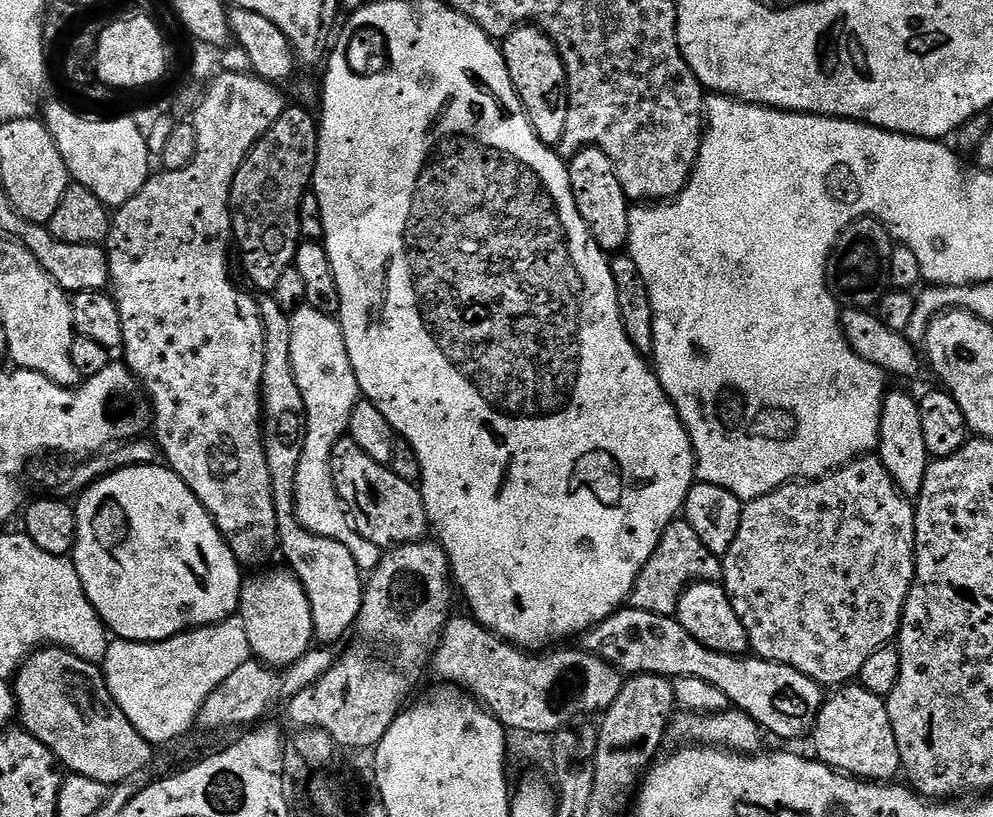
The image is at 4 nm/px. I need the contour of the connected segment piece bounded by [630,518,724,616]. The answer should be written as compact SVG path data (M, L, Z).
M677 518L672 521L670 526L666 526L666 530L662 534L662 538L658 542L654 554L650 554L650 562L646 562L646 566L642 566L642 570L634 582L634 590L630 597L630 604L631 607L637 608L638 610L646 610L650 614L675 616L680 595L690 585L720 584L723 579L724 566L721 557L714 555L710 550L706 550L706 545L702 542L702 538L698 538L698 534L694 534L694 526L690 526L688 521L683 518Z

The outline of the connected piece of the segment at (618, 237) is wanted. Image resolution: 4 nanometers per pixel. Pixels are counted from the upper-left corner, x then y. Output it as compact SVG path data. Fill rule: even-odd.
M583 148L567 161L567 166L578 214L582 214L588 223L594 242L598 242L605 254L619 253L628 242L630 201L622 190L622 182L618 182L614 162L610 162L610 158L600 148Z

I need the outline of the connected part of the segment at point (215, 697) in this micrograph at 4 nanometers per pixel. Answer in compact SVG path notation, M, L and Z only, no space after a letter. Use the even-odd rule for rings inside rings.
M313 647L302 658L298 658L298 662L294 662L286 669L276 671L255 659L248 660L242 666L238 666L238 670L234 670L234 674L230 674L230 678L226 678L226 682L222 682L222 686L218 686L214 694L210 694L210 698L206 698L200 711L199 727L216 732L219 728L240 728L243 724L252 726L263 721L260 719L271 710L275 700L293 700L298 693L306 690L306 686L318 682L322 674L332 669L334 656L328 652L331 651L327 647Z

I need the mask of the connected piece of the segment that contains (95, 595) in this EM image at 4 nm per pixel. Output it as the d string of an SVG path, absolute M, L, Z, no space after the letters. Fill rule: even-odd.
M159 463L143 464L137 468L116 468L101 476L79 493L80 501L75 501L76 509L76 547L74 549L74 563L78 570L78 578L82 578L82 586L86 590L86 598L94 606L100 620L113 637L137 642L151 642L154 640L169 640L172 636L179 636L182 632L191 632L194 628L204 628L207 624L217 624L227 620L229 616L237 615L240 606L240 586L242 583L242 566L234 558L230 546L216 529L216 523L210 513L198 502L198 498L186 486L184 479L167 466Z

